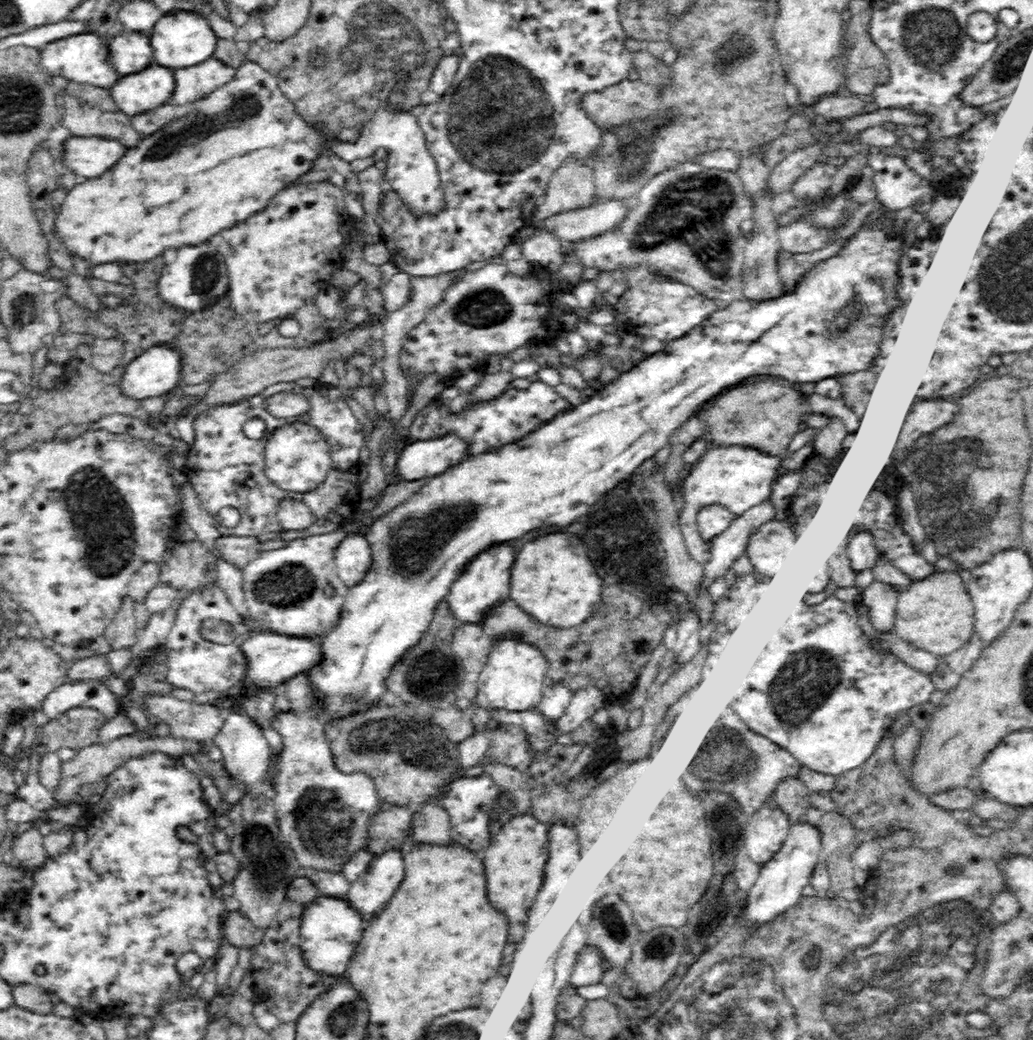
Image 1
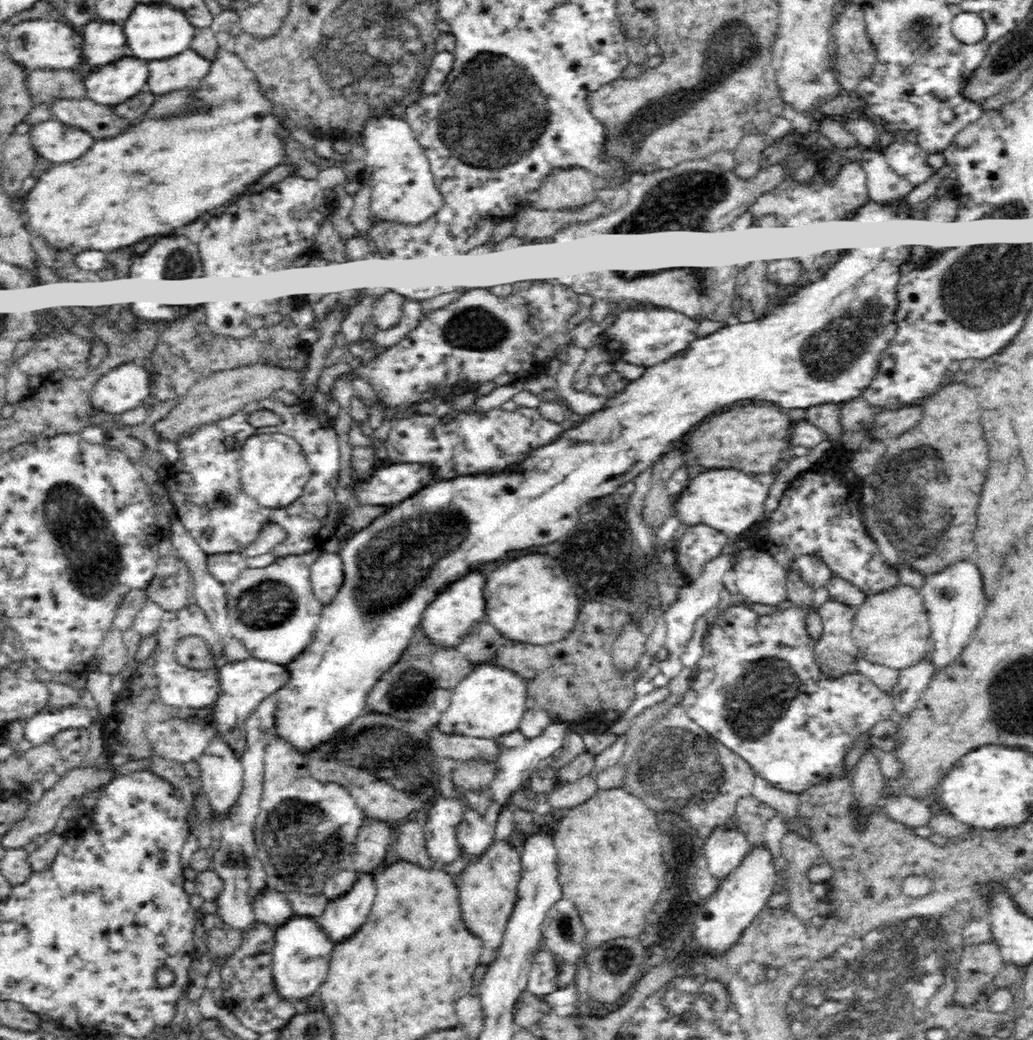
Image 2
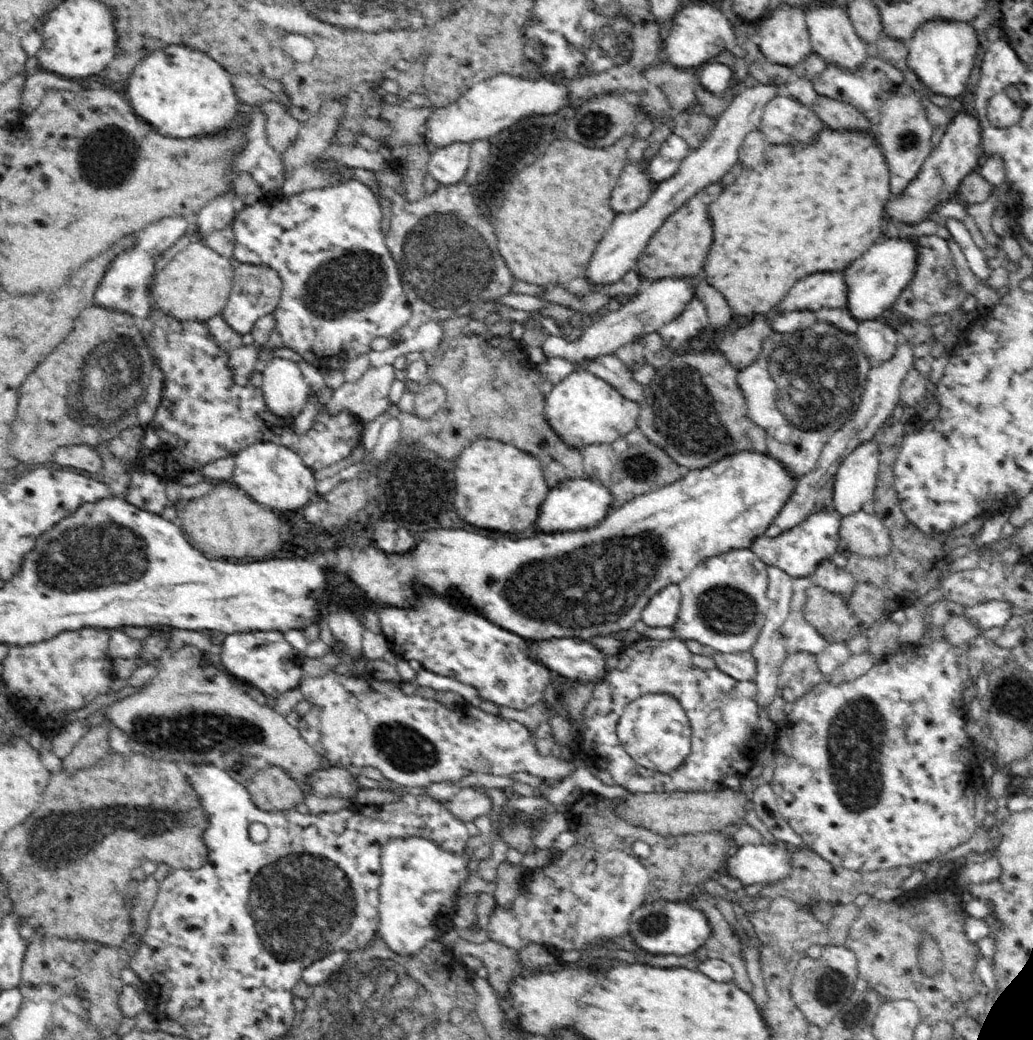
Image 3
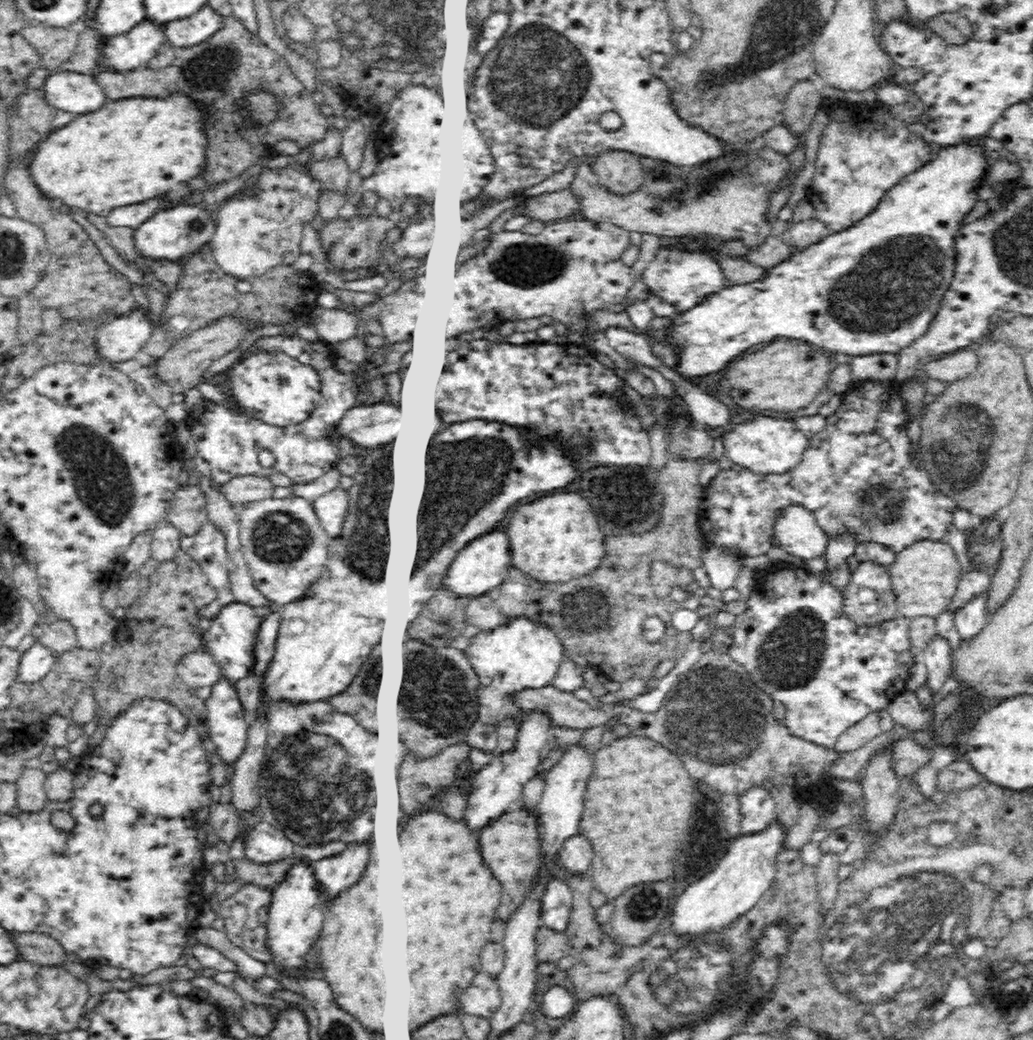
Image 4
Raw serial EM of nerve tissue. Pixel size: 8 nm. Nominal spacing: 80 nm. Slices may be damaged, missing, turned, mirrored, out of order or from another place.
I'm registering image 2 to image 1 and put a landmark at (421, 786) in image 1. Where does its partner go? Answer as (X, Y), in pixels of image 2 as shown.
(396, 803)

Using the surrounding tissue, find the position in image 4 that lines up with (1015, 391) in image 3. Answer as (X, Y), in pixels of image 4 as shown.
(129, 867)

